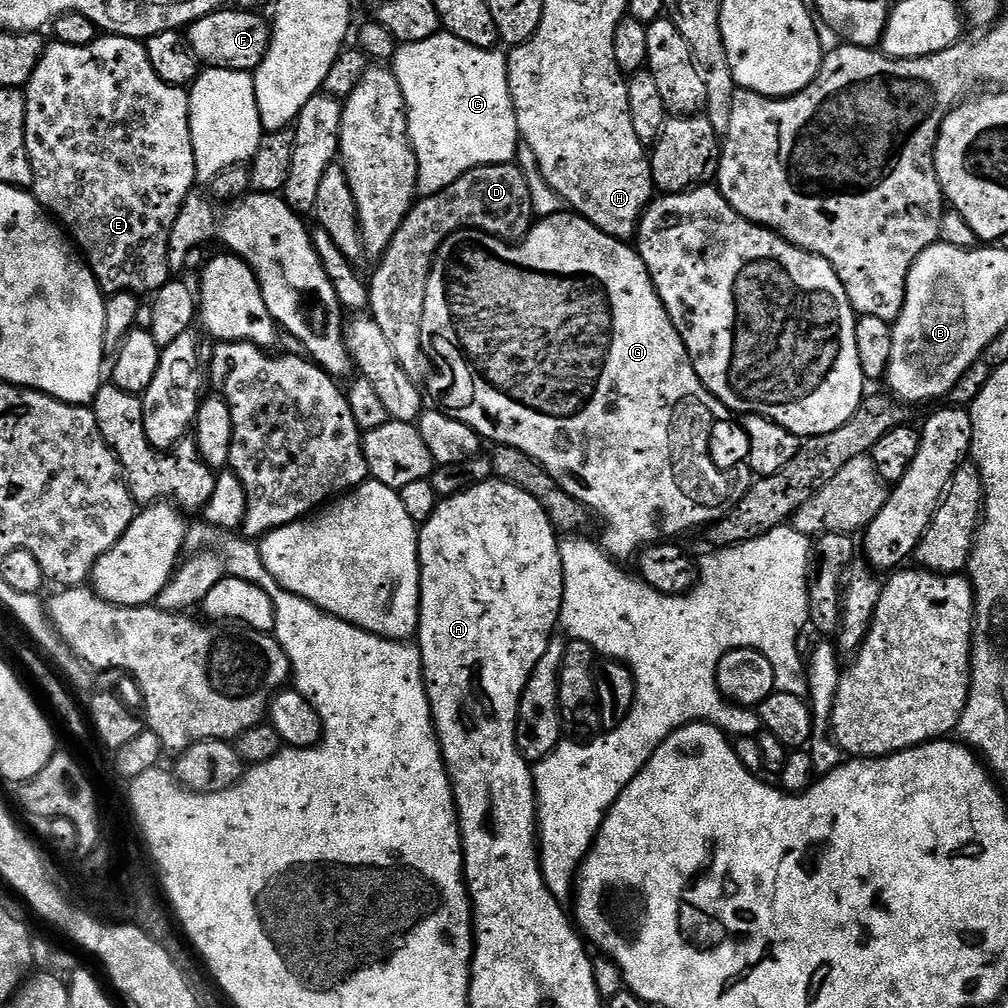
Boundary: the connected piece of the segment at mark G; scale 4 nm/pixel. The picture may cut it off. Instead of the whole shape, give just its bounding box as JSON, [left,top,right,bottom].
[420,210,753,562]

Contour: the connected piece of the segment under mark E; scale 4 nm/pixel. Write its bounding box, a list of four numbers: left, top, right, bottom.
[24,34,197,294]

